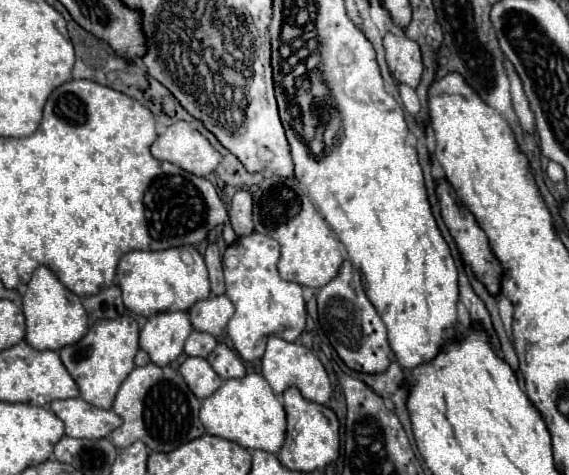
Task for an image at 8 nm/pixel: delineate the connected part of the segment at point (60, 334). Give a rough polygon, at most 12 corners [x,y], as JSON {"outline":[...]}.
{"outline":[[40,265],[22,297],[26,343],[60,351],[88,331],[72,291]]}

